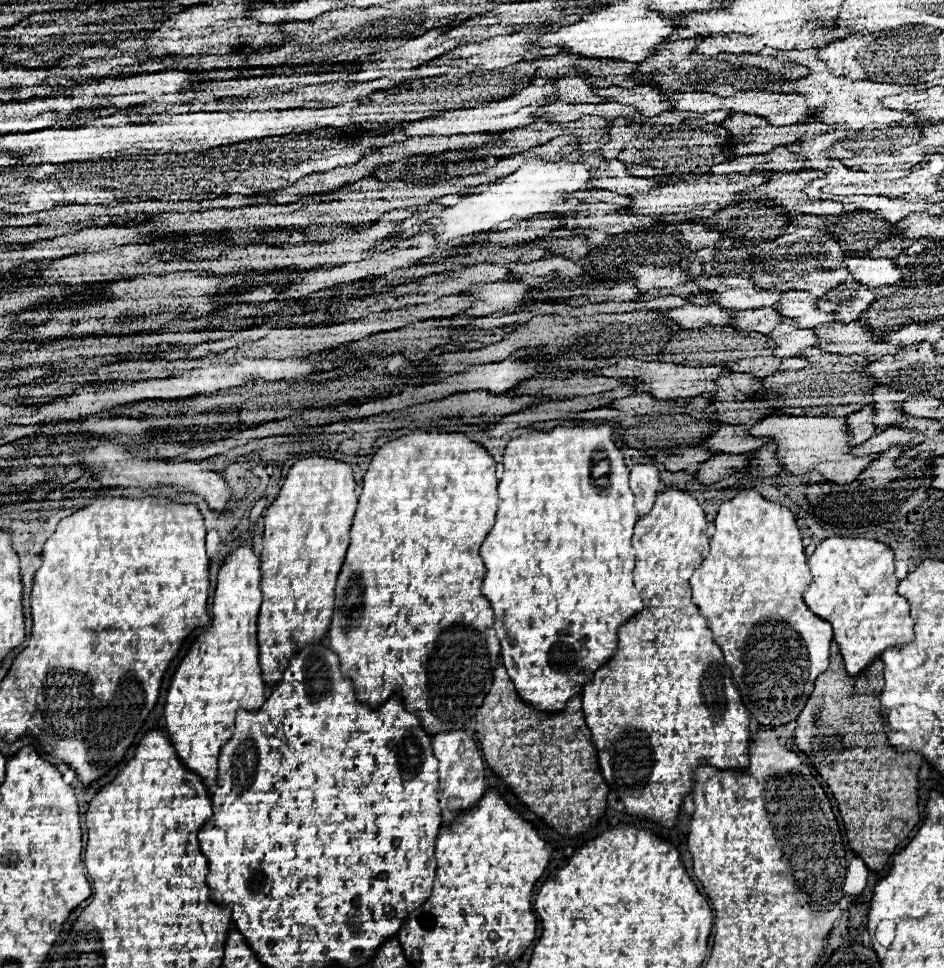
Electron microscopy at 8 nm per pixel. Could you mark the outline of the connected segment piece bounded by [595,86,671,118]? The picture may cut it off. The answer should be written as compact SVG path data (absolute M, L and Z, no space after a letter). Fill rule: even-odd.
M609 86L609 88L599 88L595 94L601 96L603 102L619 102L619 104L631 106L647 118L657 116L663 110L671 108L667 102L667 94L655 86L635 86L629 90L619 86Z

